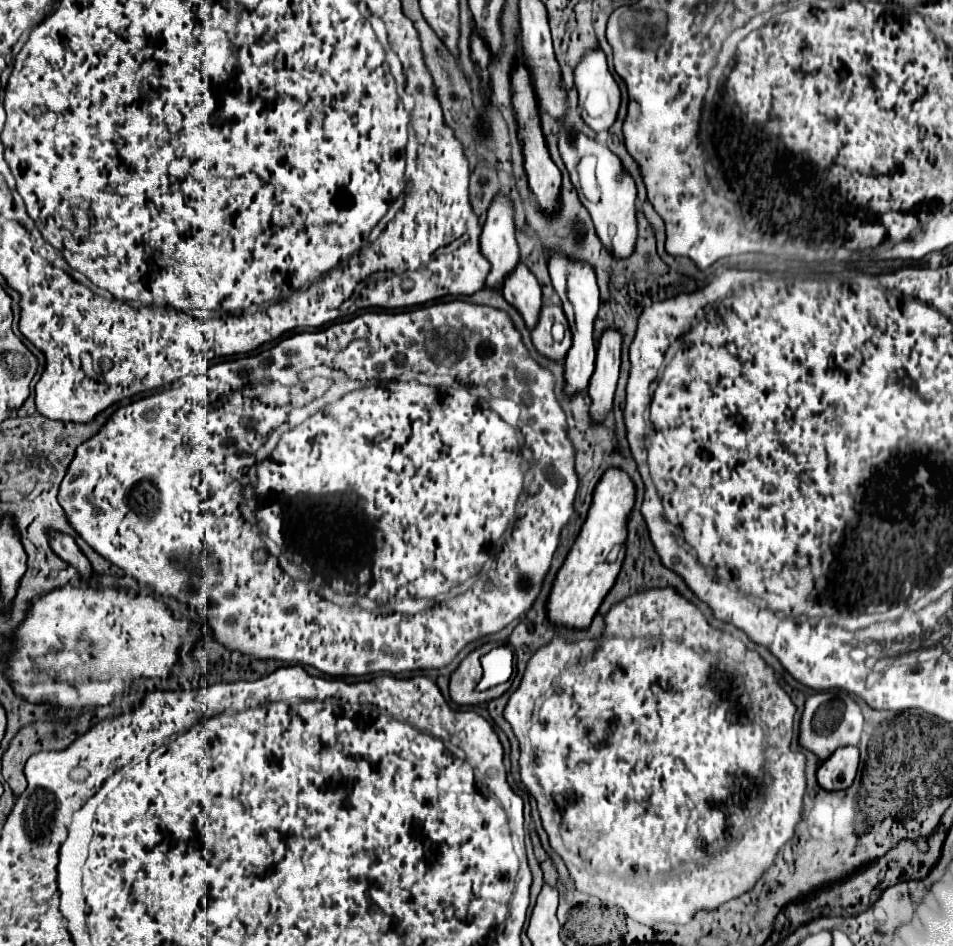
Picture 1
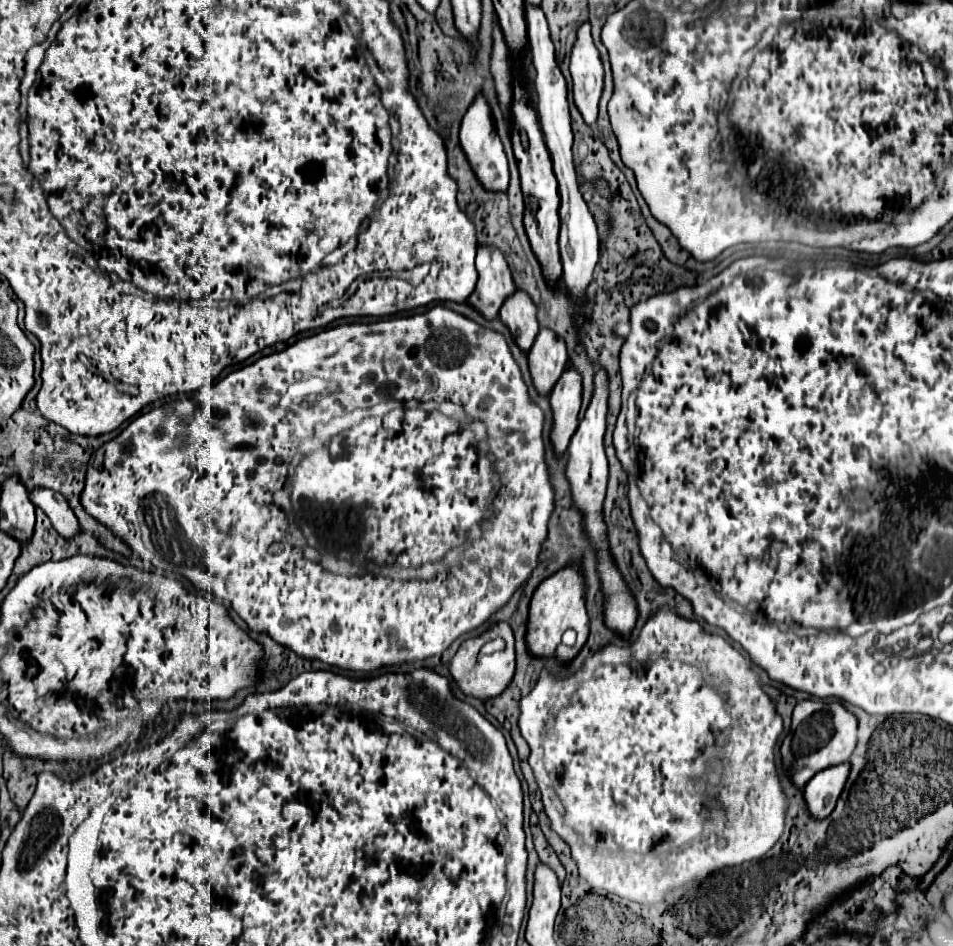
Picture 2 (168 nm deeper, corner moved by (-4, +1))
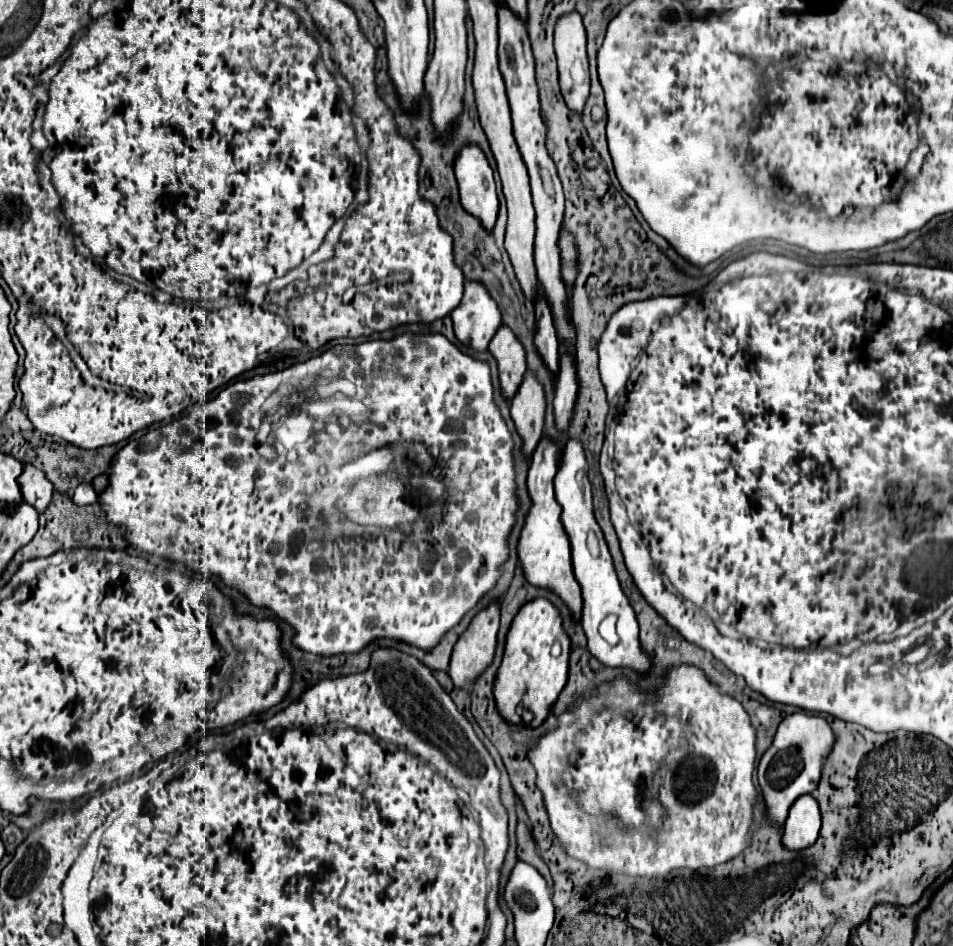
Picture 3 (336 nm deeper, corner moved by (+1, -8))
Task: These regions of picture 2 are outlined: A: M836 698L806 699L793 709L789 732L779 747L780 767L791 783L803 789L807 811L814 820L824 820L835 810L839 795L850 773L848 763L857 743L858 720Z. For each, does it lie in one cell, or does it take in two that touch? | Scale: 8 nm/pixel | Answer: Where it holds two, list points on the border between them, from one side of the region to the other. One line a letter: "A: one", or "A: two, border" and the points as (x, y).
A: two, border (847, 762), (828, 766), (817, 772), (803, 786), (803, 789)

